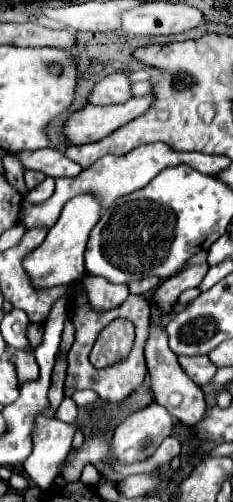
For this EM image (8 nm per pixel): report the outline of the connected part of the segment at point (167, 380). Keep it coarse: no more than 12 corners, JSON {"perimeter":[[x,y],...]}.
{"perimeter":[[150,325],[146,363],[152,393],[194,427],[206,411],[202,389],[182,371],[164,327]]}

